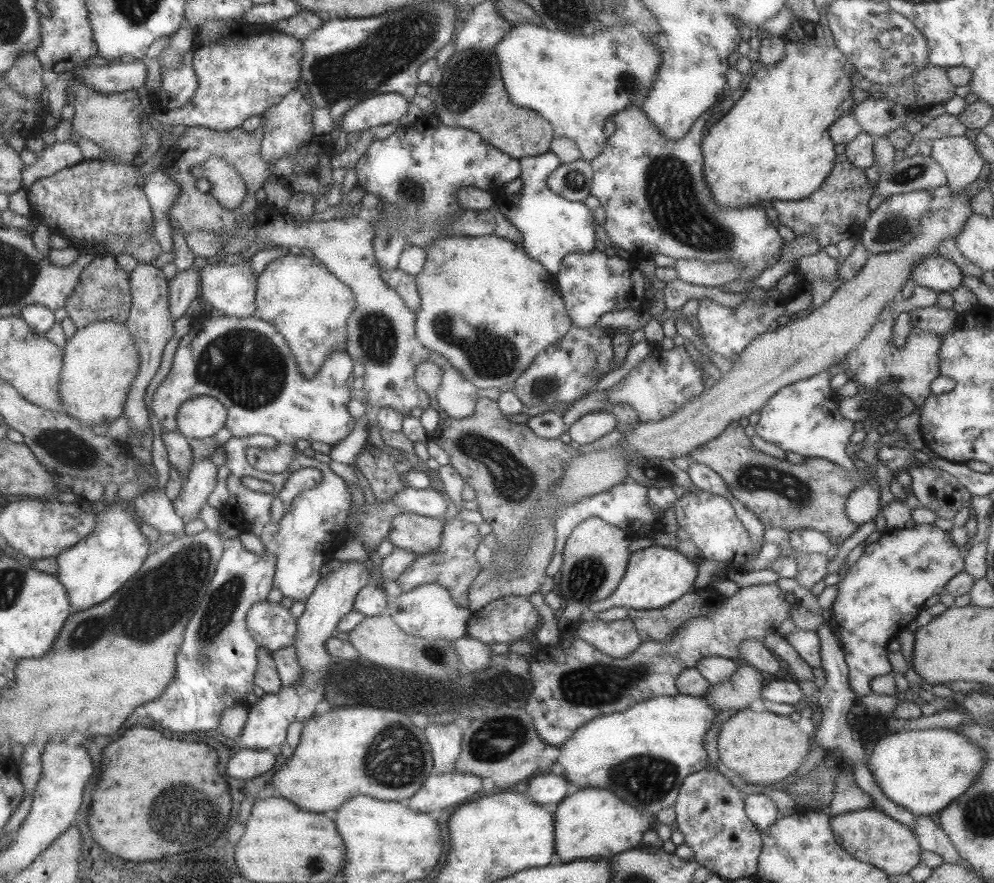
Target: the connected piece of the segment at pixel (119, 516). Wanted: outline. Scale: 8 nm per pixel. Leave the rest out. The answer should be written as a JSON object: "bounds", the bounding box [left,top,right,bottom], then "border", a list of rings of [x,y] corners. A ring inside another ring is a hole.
{"bounds":[55,502,150,611],"border":[[[128,502],[105,504],[95,517],[93,532],[55,556],[56,577],[65,588],[73,611],[92,608],[110,598],[139,570],[150,543],[139,530],[139,522]]]}

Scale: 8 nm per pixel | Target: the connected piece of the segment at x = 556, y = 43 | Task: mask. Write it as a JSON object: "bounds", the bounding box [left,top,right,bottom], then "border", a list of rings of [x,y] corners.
{"bounds":[492,19,661,162],"border":[[[618,19],[614,22],[613,26],[609,29],[602,27],[595,31],[591,36],[567,34],[564,32],[551,32],[543,26],[531,26],[531,24],[513,24],[511,30],[505,32],[503,38],[495,44],[492,48],[493,53],[499,58],[499,70],[501,70],[501,80],[503,80],[503,86],[507,90],[507,97],[509,101],[515,106],[528,109],[537,112],[553,129],[554,137],[567,138],[572,141],[578,148],[581,154],[580,159],[591,162],[591,159],[595,159],[605,148],[605,139],[603,135],[604,123],[609,121],[615,113],[629,109],[630,107],[641,107],[643,100],[645,100],[645,94],[649,94],[649,88],[651,82],[653,82],[653,74],[657,72],[657,66],[661,64],[661,53],[659,49],[655,47],[655,42],[651,41],[651,35],[648,32],[643,32],[639,28],[636,28],[632,23]]]}

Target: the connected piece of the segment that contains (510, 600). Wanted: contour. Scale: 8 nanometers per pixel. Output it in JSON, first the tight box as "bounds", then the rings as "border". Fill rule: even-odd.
{"bounds":[466,596,540,643],"border":[[[507,596],[489,602],[483,609],[472,611],[467,622],[466,635],[487,643],[511,643],[529,638],[539,628],[540,617],[527,597]]]}

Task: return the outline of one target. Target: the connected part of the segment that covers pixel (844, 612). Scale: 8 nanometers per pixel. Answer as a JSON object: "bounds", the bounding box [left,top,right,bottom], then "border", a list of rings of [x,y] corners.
{"bounds":[829,524,964,701],"border":[[[916,524],[913,528],[885,530],[875,542],[864,546],[857,561],[839,578],[836,598],[830,607],[829,624],[831,631],[837,634],[841,642],[844,662],[848,667],[849,687],[855,693],[855,701],[871,693],[869,682],[875,676],[885,676],[891,672],[887,659],[887,644],[901,632],[907,630],[908,624],[924,608],[924,602],[933,595],[944,592],[947,581],[964,568],[964,552],[951,540],[946,530],[935,524]]]}

